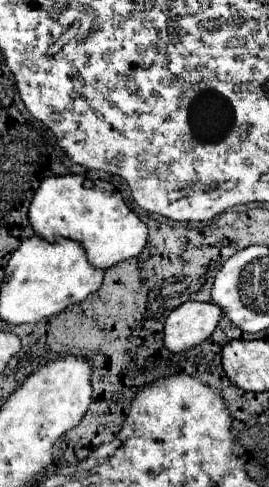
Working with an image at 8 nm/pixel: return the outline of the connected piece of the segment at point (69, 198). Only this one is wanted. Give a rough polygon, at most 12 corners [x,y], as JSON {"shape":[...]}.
{"shape":[[49,176],[29,206],[47,242],[101,270],[135,258],[147,224],[105,180]]}

